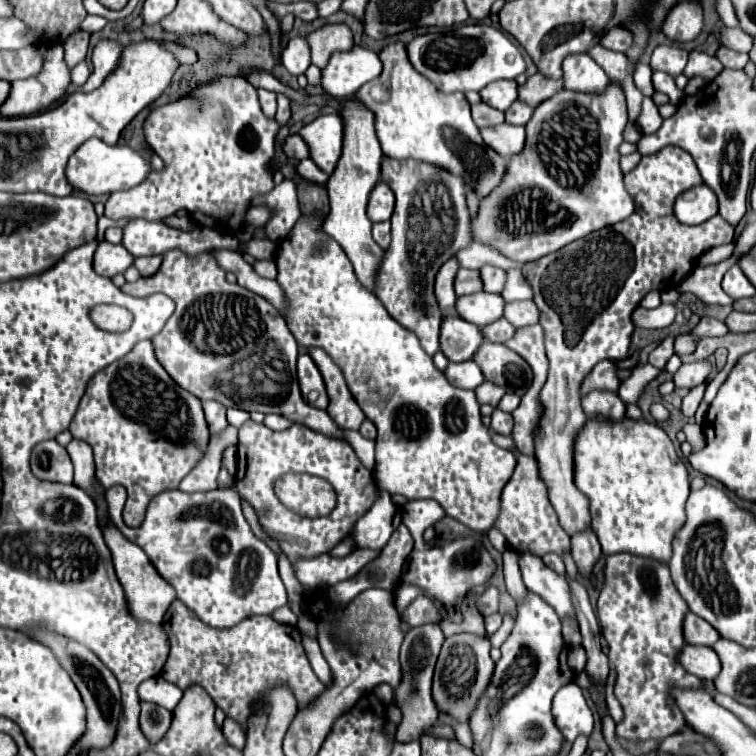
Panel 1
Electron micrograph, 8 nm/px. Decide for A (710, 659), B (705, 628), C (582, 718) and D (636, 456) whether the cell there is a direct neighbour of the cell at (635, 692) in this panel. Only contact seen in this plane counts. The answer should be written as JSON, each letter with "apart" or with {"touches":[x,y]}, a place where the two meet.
{"A":{"touches":[687,670]},"B":{"touches":[683,629]},"C":"apart","D":{"touches":[637,556]}}

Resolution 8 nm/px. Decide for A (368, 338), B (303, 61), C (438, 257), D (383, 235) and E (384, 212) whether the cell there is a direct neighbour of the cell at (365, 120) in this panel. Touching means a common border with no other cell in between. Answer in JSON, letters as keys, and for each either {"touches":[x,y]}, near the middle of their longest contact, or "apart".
{"A":{"touches":[345,254]},"B":"apart","C":{"touches":[376,270]},"D":{"touches":[375,240]},"E":{"touches":[367,203]}}

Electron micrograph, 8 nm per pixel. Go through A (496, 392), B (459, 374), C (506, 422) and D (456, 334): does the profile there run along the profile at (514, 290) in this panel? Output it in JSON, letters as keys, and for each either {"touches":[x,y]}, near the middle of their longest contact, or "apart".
{"A":"apart","B":"apart","C":"apart","D":"apart"}

